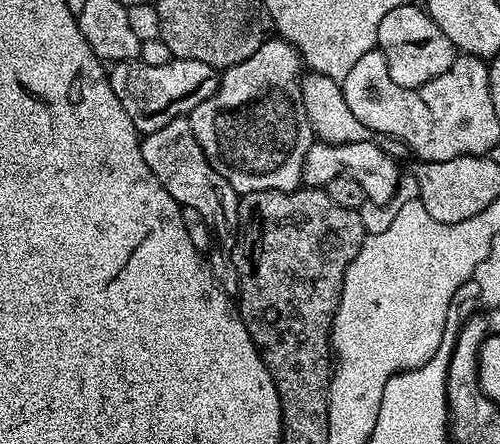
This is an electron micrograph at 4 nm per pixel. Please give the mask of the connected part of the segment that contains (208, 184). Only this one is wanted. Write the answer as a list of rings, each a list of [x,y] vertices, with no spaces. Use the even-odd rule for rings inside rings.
[[[189,117],[177,118],[164,128],[156,128],[156,132],[145,135],[141,139],[144,164],[152,168],[156,180],[166,189],[179,206],[196,208],[200,216],[204,216],[207,226],[210,228],[213,241],[217,249],[209,255],[210,271],[216,280],[216,284],[225,294],[231,296],[238,293],[238,273],[234,267],[234,239],[238,232],[238,200],[240,195],[208,164],[200,144],[196,144],[196,136],[190,127]],[[218,246],[222,250],[218,250]],[[218,250],[218,251],[217,251]]]

